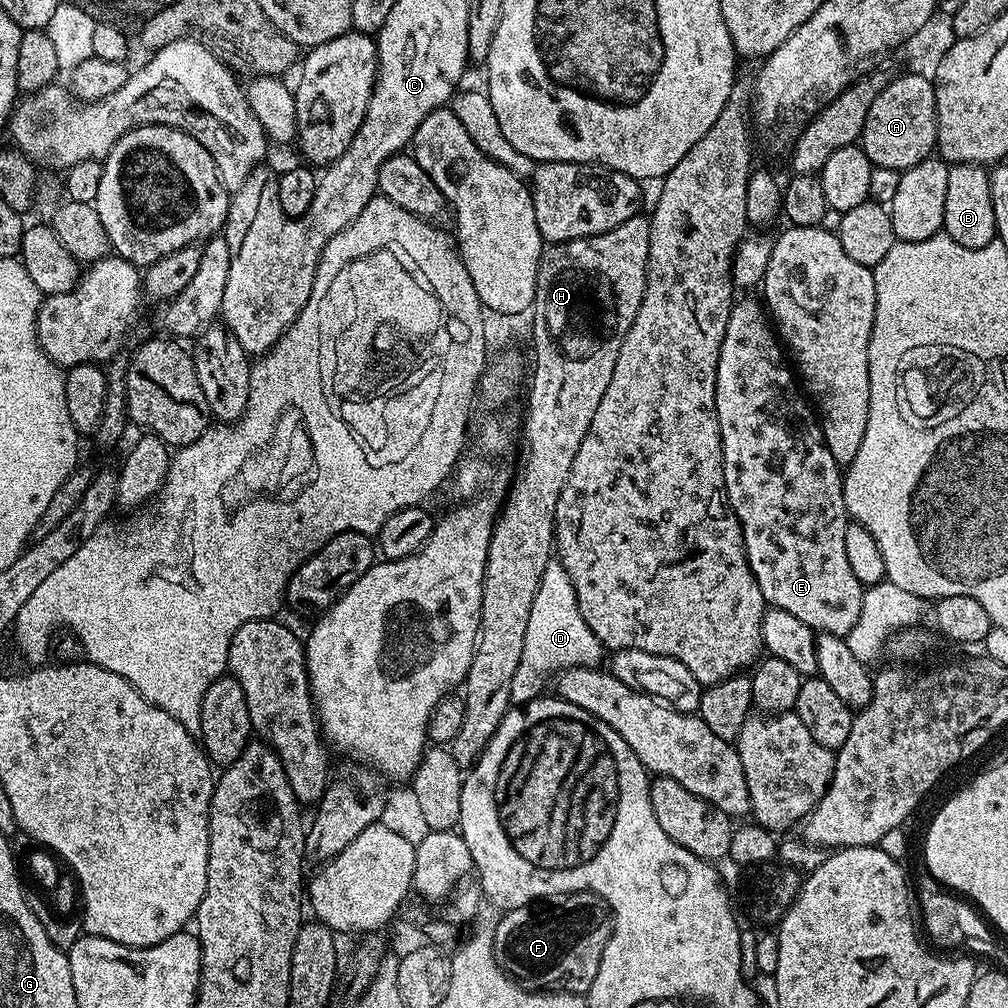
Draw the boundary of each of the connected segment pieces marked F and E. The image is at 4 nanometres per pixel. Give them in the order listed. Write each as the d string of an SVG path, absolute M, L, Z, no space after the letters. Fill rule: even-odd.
M567 892L521 908L507 909L500 917L492 945L500 969L529 992L587 994L590 986L594 986L602 962L602 950L606 950L606 942L610 942L611 937L612 911L608 903L593 892Z
M737 299L733 303L730 310L730 322L726 322L726 338L722 338L722 350L718 358L716 409L718 410L718 426L720 427L722 454L724 455L724 477L726 478L726 490L724 492L728 496L734 514L740 520L740 529L744 535L744 549L748 555L750 570L754 570L754 578L758 582L758 590L762 590L765 605L787 610L789 614L794 614L794 618L806 622L806 626L810 626L817 634L825 632L846 638L850 634L854 622L858 622L858 614L862 610L865 585L860 584L855 570L852 569L852 560L848 557L850 517L844 501L842 466L838 462L834 462L834 454L830 454L830 450L826 446L824 431L820 429L817 413L814 411L813 405L802 395L793 369L789 365L789 369L784 365L786 352L770 323L765 305L759 299L756 300Z

